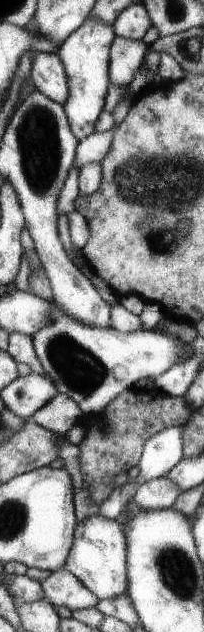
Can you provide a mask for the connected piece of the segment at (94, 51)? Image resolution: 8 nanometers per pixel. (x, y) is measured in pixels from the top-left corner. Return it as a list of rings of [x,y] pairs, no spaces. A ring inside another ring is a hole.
[[[86,19],[73,31],[59,47],[57,54],[64,64],[68,76],[68,99],[64,109],[68,118],[70,131],[78,141],[87,138],[96,131],[95,123],[104,109],[109,79],[109,51],[115,34],[113,24],[104,23],[100,19]]]

